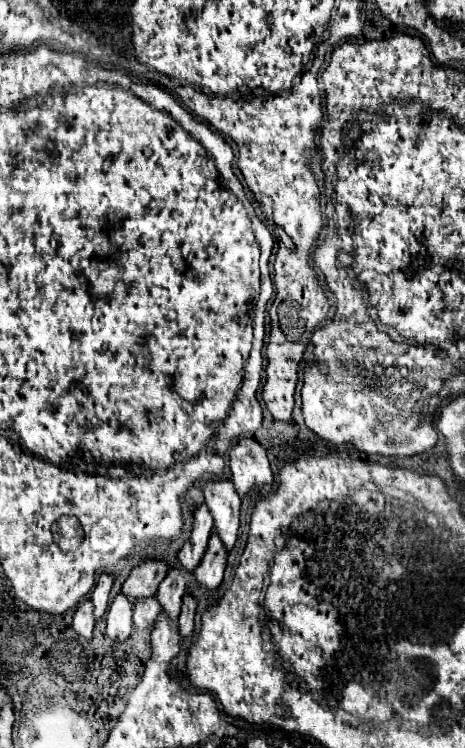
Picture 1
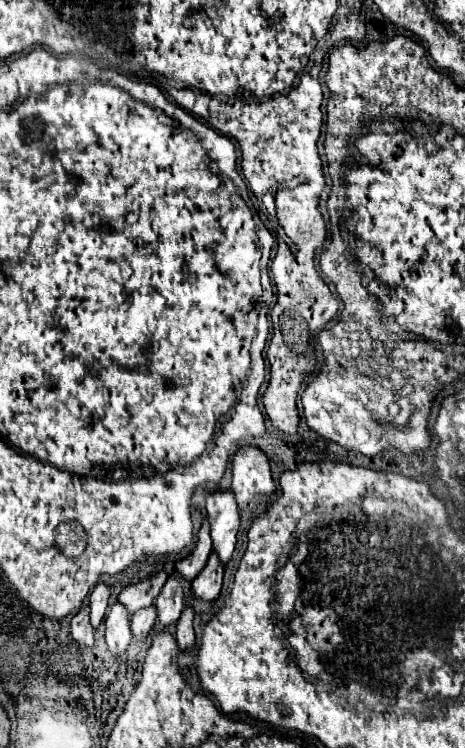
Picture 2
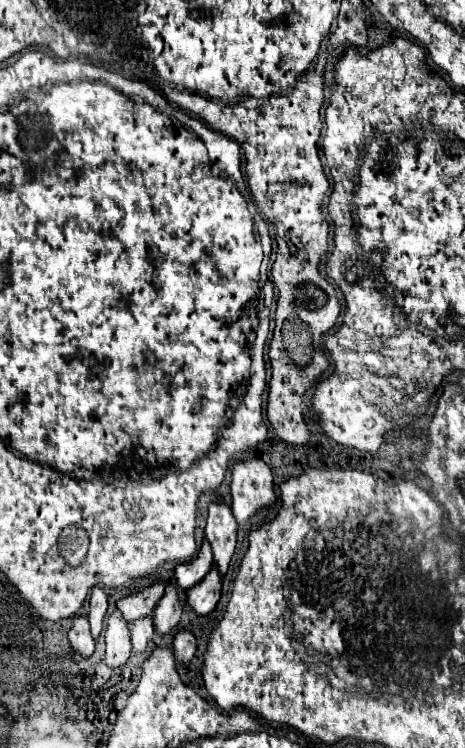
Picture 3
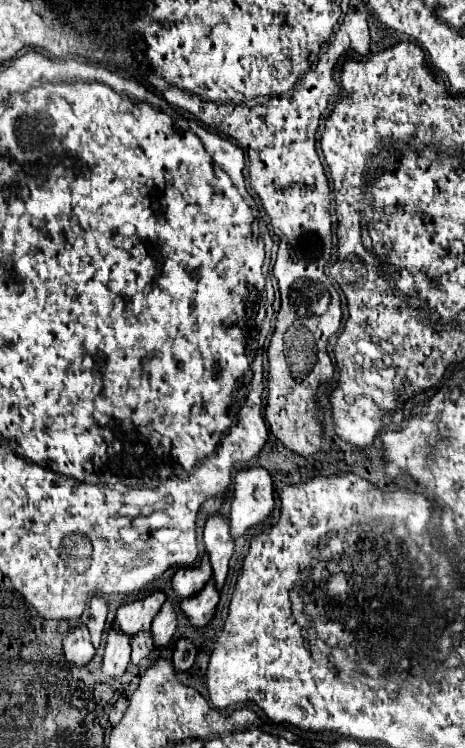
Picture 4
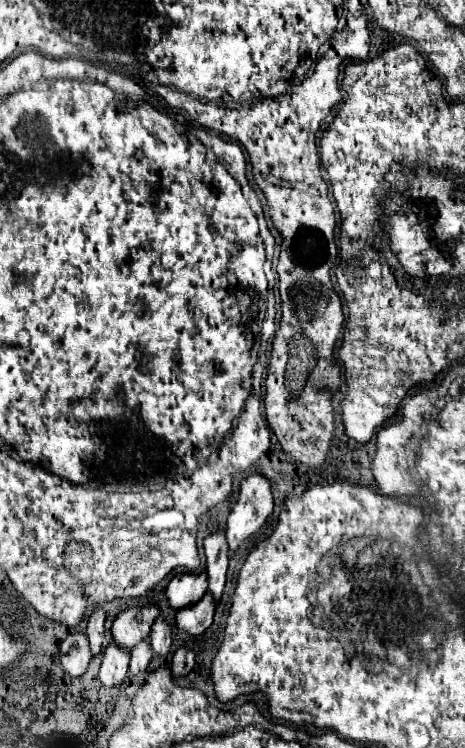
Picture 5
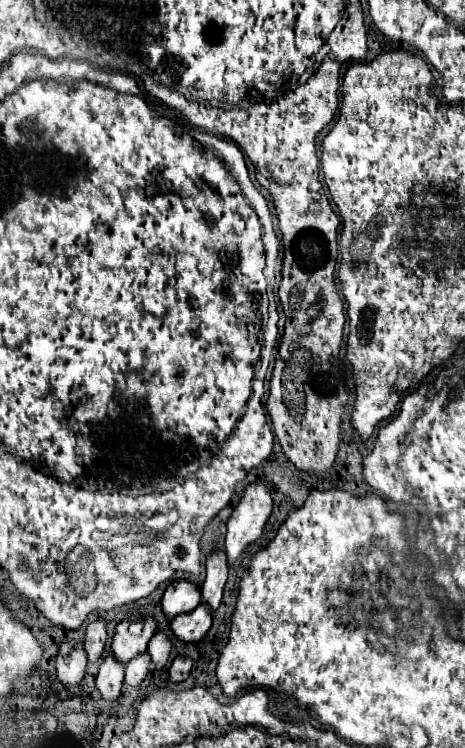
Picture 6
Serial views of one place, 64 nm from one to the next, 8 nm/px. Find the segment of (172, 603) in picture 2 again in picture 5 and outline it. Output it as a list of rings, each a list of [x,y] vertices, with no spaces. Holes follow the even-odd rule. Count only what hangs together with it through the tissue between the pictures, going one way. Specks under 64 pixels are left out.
[[[158,616],[152,626],[152,634],[148,636],[148,642],[156,656],[160,656],[160,658],[168,656],[170,646],[172,646],[172,624],[166,622],[162,616]]]

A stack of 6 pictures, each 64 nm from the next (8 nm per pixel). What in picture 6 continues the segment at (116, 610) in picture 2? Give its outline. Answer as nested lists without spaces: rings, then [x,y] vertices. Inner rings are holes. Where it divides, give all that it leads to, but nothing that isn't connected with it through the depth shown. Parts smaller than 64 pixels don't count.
[[[114,654],[106,656],[102,666],[100,666],[100,672],[96,676],[96,686],[98,686],[100,696],[104,700],[116,702],[120,698],[122,682],[124,682],[124,666],[116,662]]]

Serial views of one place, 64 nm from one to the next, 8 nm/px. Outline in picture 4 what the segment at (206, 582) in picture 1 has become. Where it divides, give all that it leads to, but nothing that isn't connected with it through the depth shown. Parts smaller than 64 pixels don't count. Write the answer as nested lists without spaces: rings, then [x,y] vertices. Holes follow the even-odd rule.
[[[212,580],[204,586],[204,592],[192,596],[190,600],[184,600],[184,604],[180,604],[182,614],[190,620],[192,626],[202,628],[206,626],[212,618],[214,618],[214,610],[218,604],[218,590],[214,588]]]

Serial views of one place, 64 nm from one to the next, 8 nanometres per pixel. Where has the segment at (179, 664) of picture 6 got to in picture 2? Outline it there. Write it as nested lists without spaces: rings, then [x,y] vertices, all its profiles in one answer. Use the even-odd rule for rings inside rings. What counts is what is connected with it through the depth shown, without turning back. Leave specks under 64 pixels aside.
[[[186,608],[186,610],[182,612],[180,622],[176,624],[176,642],[178,642],[180,652],[188,652],[190,648],[194,648],[196,636],[194,636],[194,628],[192,628],[192,618],[194,618],[192,610]]]

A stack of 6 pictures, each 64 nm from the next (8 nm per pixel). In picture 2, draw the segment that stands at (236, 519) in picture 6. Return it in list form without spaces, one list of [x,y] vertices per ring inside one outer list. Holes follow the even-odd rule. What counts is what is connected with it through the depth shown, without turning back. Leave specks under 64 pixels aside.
[[[242,448],[232,462],[232,492],[238,506],[248,506],[256,496],[274,496],[268,458],[258,448]]]

